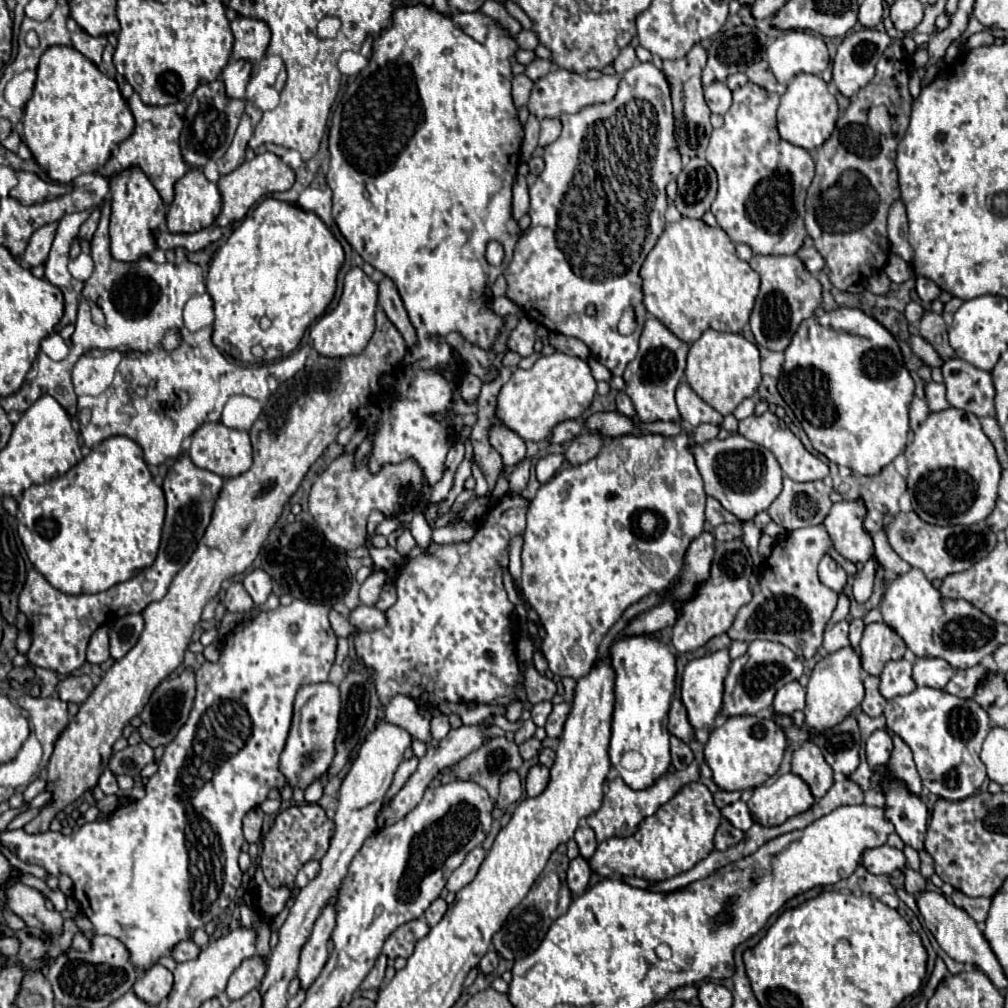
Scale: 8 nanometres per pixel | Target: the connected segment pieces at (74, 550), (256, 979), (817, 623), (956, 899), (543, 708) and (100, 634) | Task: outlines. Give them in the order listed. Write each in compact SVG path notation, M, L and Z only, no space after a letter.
M111 436L107 440L103 440L101 444L97 444L91 454L87 454L75 468L71 468L67 474L49 480L45 484L33 484L29 486L23 494L21 494L21 502L19 502L19 512L17 512L17 520L19 520L19 538L23 542L23 548L29 556L29 560L33 562L33 566L47 578L47 582L51 586L55 586L57 590L63 590L65 594L97 594L103 590L109 590L115 584L121 584L129 578L133 578L137 572L149 568L155 562L157 550L159 550L159 542L161 542L161 528L163 528L165 519L165 494L162 487L153 482L153 476L143 460L143 450L139 448L137 442L133 442L127 436Z
M253 956L253 958L243 960L241 966L229 978L229 984L225 990L227 996L231 1000L239 1000L243 994L257 988L265 976L265 970L267 970L267 958Z
M825 526L799 528L775 542L773 552L765 560L769 566L753 586L751 602L739 610L733 626L727 630L729 638L741 642L751 642L755 638L771 640L791 648L801 658L811 658L821 648L825 624L837 606L837 594L827 590L817 576L817 566L829 546L831 540Z
M959 890L953 892L951 896L953 904L957 908L963 908L965 912L969 912L969 916L979 924L979 922L985 922L987 914L989 914L989 906L991 906L991 900L989 898L971 898Z
M539 702L531 708L531 720L535 722L535 726L545 726L545 720L547 720L551 708L553 708L551 702Z
M103 624L95 630L87 646L87 660L91 664L103 664L109 660L109 626Z

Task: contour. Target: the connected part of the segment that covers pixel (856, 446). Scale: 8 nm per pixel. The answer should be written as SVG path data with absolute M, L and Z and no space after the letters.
M829 311L820 317L812 317L801 322L789 348L785 350L785 364L779 376L779 392L783 400L791 406L793 414L801 422L813 448L819 454L863 476L875 476L887 464L893 464L895 456L898 457L898 462L906 462L905 444L907 447L907 444L913 441L915 432L909 420L909 404L913 398L915 384L913 378L909 376L909 370L903 364L899 344L877 322L871 334L867 338L861 338L855 334L837 332L831 330L829 326L823 326L827 324L827 314Z

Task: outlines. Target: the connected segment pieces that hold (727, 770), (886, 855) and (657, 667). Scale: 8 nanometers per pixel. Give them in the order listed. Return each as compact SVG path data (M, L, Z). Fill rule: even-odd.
M733 716L727 718L723 726L711 732L705 744L705 760L713 772L713 780L721 790L749 790L765 784L767 778L775 776L783 754L787 748L787 738L781 726L773 720L759 716Z
M883 844L883 846L877 846L877 848L865 850L863 856L861 856L861 864L871 874L889 876L893 870L903 870L907 866L907 860L905 860L901 850Z
M635 634L615 638L611 642L609 664L615 672L615 710L611 720L609 758L627 786L631 786L633 790L643 790L651 786L661 774L665 774L671 764L667 712L675 692L675 654L671 652L667 640L649 634ZM629 750L637 750L643 754L645 766L641 770L629 772L619 766L621 756Z

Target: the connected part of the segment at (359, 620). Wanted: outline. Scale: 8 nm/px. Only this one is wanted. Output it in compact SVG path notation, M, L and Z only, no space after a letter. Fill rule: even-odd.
M365 604L351 610L347 620L355 628L355 632L377 630L377 628L383 628L387 624L387 618L385 618L385 614L381 610L377 610L375 606L365 606Z

